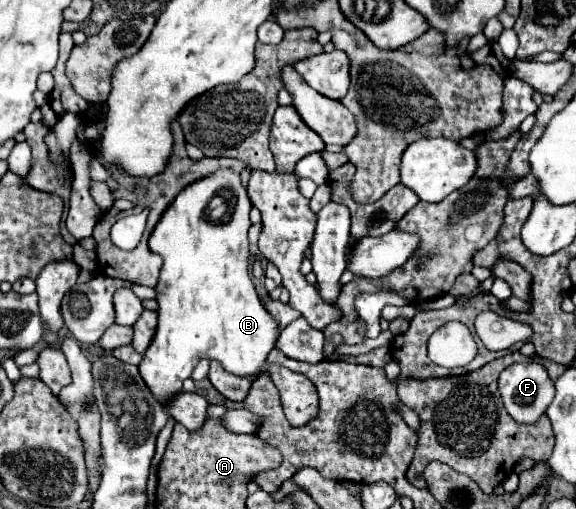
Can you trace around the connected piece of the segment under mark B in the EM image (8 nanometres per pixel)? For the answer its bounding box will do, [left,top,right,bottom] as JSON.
[138,169,280,407]

